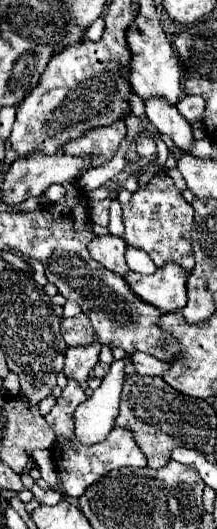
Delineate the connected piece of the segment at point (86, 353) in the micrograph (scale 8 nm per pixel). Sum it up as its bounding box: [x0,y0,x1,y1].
[63,342,101,382]

